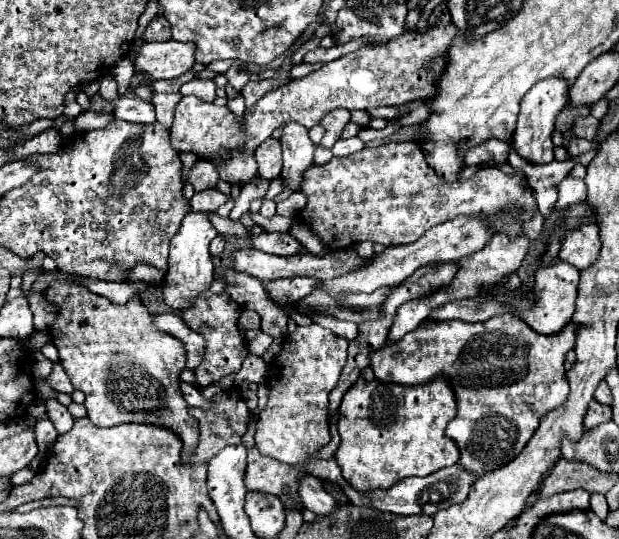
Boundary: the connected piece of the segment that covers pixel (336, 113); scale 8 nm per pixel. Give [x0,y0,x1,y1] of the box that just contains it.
[319,110,351,148]

